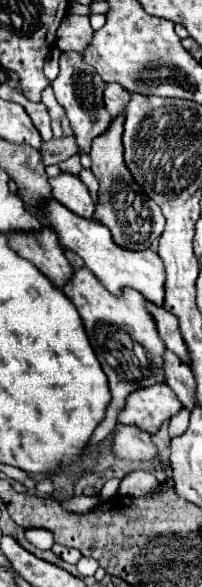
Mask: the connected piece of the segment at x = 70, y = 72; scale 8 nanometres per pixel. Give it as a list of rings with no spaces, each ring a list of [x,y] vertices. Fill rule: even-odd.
[[[66,52],[60,56],[60,74],[58,78],[52,82],[56,100],[62,104],[62,108],[66,110],[66,118],[70,122],[70,128],[74,132],[76,144],[80,148],[80,152],[88,154],[92,142],[106,134],[106,130],[112,124],[112,116],[108,114],[104,100],[102,100],[102,92],[104,92],[104,82],[98,76],[98,72],[94,68],[90,68],[86,62],[82,62],[80,52]]]

